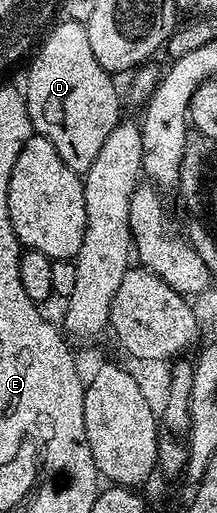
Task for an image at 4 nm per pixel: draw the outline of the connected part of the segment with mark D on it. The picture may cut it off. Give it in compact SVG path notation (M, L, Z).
M64 18L61 21L52 33L49 31L43 37L44 45L40 44L35 49L36 57L28 68L28 81L22 84L22 91L24 100L28 103L28 117L33 133L54 142L54 150L58 150L62 162L66 162L70 170L83 174L90 170L90 166L94 166L94 160L98 158L106 138L110 138L117 124L121 123L120 96L116 93L115 82L112 81L115 79L100 65L98 58L94 58L94 50L90 50L87 27L76 20Z

